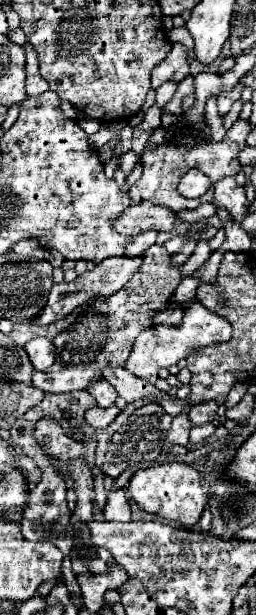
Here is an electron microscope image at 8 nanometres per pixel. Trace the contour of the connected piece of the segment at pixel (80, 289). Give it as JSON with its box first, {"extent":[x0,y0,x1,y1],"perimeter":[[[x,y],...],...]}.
{"extent":[35,255,143,325],"perimeter":[[[121,255],[121,257],[109,257],[109,259],[103,259],[99,265],[95,265],[95,269],[85,271],[83,275],[79,275],[75,281],[53,285],[53,289],[49,293],[49,301],[43,307],[43,311],[41,311],[41,315],[39,315],[39,319],[35,323],[49,325],[49,323],[59,321],[65,315],[69,315],[75,307],[85,305],[89,301],[89,297],[101,297],[101,295],[113,295],[113,293],[117,293],[139,271],[141,263],[143,263],[143,257],[125,257],[125,255]]]}

